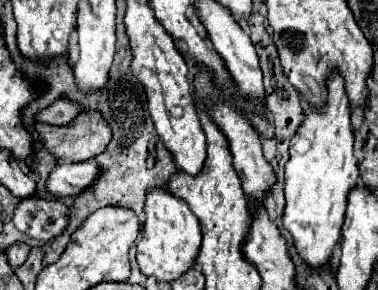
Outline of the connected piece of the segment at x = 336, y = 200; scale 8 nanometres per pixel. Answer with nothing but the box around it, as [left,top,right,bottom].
[283,75,359,269]

